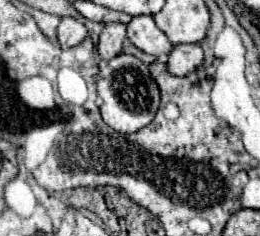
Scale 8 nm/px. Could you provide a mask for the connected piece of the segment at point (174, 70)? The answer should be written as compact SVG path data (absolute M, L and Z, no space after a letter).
M198 43L194 45L176 45L170 55L168 55L168 71L172 75L186 75L186 73L192 73L196 71L200 65L202 65L202 59L204 59L204 53L202 53L202 47Z

